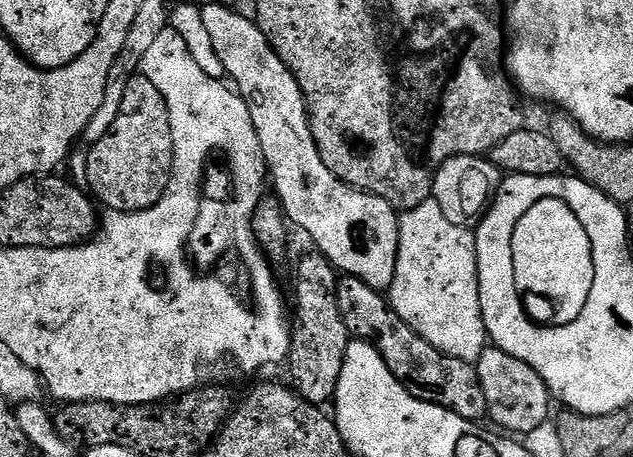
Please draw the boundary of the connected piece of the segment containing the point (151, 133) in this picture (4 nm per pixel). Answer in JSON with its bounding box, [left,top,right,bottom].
[84,76,174,214]

